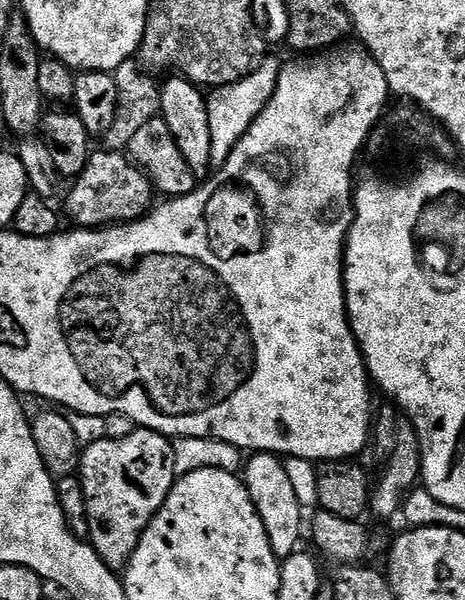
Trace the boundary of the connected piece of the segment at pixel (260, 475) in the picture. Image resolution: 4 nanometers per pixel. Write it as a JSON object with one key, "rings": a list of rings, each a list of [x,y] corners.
{"rings":[[[259,451],[251,455],[245,463],[244,483],[251,496],[251,502],[262,520],[266,529],[267,538],[270,540],[271,550],[277,559],[283,560],[297,551],[297,546],[302,534],[302,515],[304,509],[298,502],[295,489],[288,477],[283,461],[274,454]]]}

